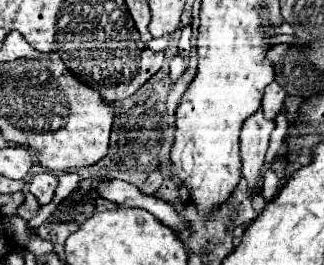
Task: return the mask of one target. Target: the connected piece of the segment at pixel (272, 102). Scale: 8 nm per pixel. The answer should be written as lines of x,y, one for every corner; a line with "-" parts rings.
274,81
266,87
264,91
264,99
262,99
262,111
264,111
264,117
268,119
274,119
278,115
278,111
282,109
282,103
284,103
284,97
286,97
286,91

